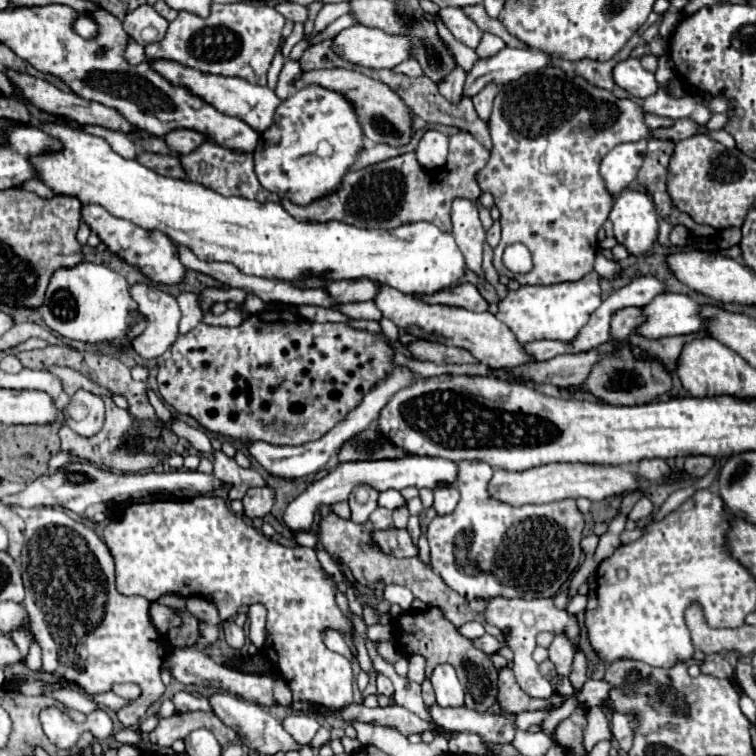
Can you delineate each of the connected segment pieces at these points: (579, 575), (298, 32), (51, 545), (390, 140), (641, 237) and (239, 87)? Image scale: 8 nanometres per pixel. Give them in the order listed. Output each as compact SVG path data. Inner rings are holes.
M586 554L584 564L578 568L578 572L574 574L574 578L570 582L570 596L574 596L578 592L580 584L584 584L588 578L596 576L596 568L598 568L598 562L594 560L594 554Z
M295 23L292 34L286 38L285 44L281 49L282 56L287 60L289 59L292 48L302 40L304 36L304 24Z
M14 506L16 514L26 522L26 546L22 550L22 578L26 588L26 612L30 618L32 634L42 648L42 668L46 672L60 674L64 680L78 684L86 692L108 692L114 684L136 682L140 686L140 696L128 700L118 712L118 720L124 726L138 726L146 716L148 708L158 702L164 694L164 684L160 680L160 668L164 662L164 636L150 622L150 602L140 596L122 596L114 586L114 560L108 546L100 536L80 520L70 518L58 508L20 508Z
M326 68L326 70L308 70L308 72L302 72L298 78L294 78L294 88L300 90L300 88L306 88L306 86L322 86L322 88L328 88L328 90L334 90L334 92L340 92L354 108L356 108L356 114L358 114L358 122L362 126L362 132L368 140L372 142L384 142L384 144L390 144L390 146L402 146L402 144L408 144L410 136L412 136L412 130L410 130L410 116L412 116L412 110L400 100L398 94L392 94L392 90L388 86L384 86L382 82L378 80L372 80L360 72L354 72L354 70L344 70L344 68Z
M624 188L612 196L612 210L608 216L614 224L614 236L634 256L648 252L658 236L656 210L650 196L642 190Z
M150 62L150 66L158 74L168 78L172 84L188 86L196 96L204 98L206 102L216 106L220 112L244 120L256 132L264 132L264 130L268 130L268 126L272 126L276 122L276 108L280 106L282 100L268 86L254 86L242 78L220 78L220 76L212 76L212 74L200 74L196 70L188 70L188 68L180 66L176 62Z

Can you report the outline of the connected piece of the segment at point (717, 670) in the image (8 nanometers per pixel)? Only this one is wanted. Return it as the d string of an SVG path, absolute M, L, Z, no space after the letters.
M708 654L702 664L700 664L700 672L702 674L710 674L710 676L716 676L716 678L732 678L734 676L734 670L732 666L728 664L728 660L720 654Z

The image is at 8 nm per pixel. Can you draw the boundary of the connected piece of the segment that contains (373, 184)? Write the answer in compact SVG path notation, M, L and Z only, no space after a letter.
M460 130L458 134L449 137L449 152L444 169L434 174L428 174L418 164L414 152L406 152L384 162L372 164L368 168L344 174L336 192L322 196L308 206L298 206L286 198L282 200L282 206L294 218L340 218L342 222L352 222L354 226L368 228L392 228L402 226L404 222L424 220L438 226L442 232L452 232L450 204L458 196L474 200L482 194L476 186L474 174L486 166L488 156L488 150L470 132Z

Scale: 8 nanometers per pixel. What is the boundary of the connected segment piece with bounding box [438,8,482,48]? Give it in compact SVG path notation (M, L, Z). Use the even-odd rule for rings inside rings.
M442 8L438 16L446 24L446 28L454 34L456 40L466 44L468 48L478 46L482 38L482 30L474 24L474 20L462 8Z

